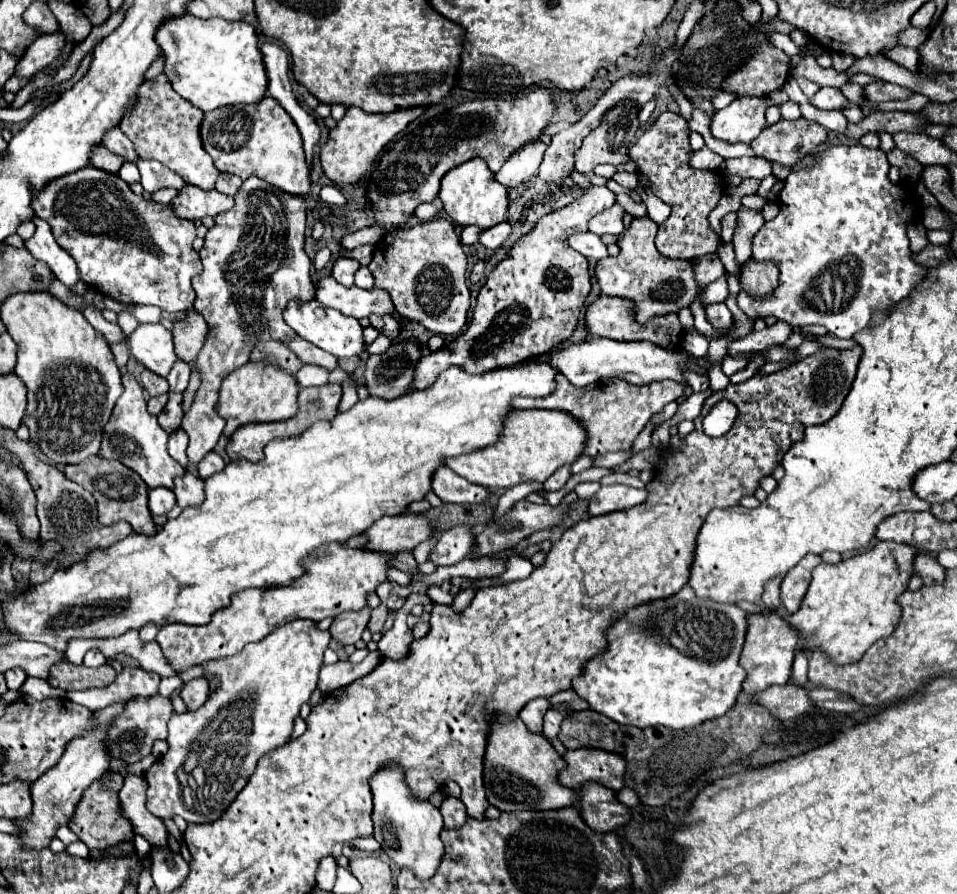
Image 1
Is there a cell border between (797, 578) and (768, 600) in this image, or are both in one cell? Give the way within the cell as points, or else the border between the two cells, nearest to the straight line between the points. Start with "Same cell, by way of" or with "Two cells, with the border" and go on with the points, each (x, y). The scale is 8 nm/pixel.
Two cells, with the border (782, 577), (782, 582), (780, 585), (780, 599), (782, 602), (782, 608)

